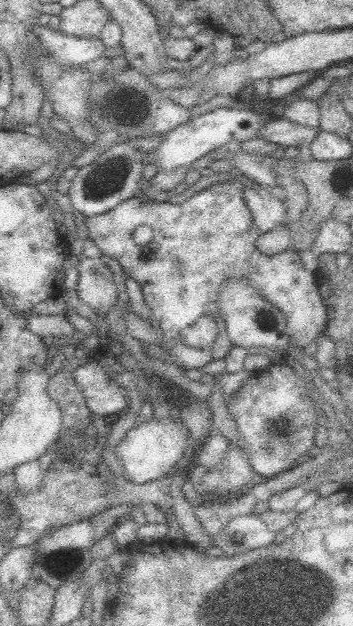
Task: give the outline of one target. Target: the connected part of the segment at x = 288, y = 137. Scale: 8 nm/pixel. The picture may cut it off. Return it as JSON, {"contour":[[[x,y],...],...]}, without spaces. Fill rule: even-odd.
{"contour":[[[280,115],[279,118],[271,117],[258,132],[258,137],[268,142],[274,142],[274,144],[280,145],[282,149],[286,146],[309,145],[320,131],[319,126],[316,128],[302,126],[290,122]]]}

